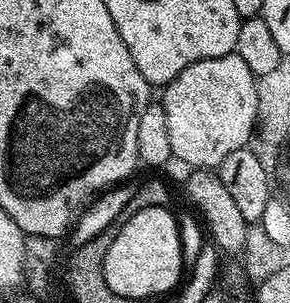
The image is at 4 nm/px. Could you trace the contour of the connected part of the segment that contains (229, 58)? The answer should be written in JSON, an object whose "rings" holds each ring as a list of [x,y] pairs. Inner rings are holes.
{"rings":[[[236,53],[204,59],[179,73],[170,83],[164,84],[165,96],[159,99],[161,107],[167,113],[167,130],[171,137],[173,159],[186,163],[189,169],[216,169],[221,166],[227,153],[246,146],[253,135],[253,126],[258,126],[256,101],[257,78],[247,69],[243,57]]]}

